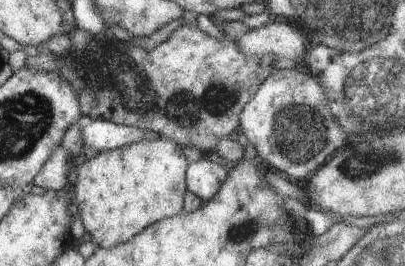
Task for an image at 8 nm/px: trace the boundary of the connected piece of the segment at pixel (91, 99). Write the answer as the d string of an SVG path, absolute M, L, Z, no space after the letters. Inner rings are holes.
M179 25L173 29L173 32L171 32L163 42L160 42L151 50L143 50L142 48L131 46L130 42L118 42L116 38L108 39L106 34L107 31L94 35L89 31L73 28L71 34L68 34L73 46L64 55L52 56L51 54L40 54L40 56L30 56L26 58L25 66L34 71L51 71L57 73L62 79L65 79L72 86L79 102L82 104L81 115L89 117L89 120L105 119L106 121L111 121L118 125L131 125L141 130L150 130L179 145L199 145L204 152L209 152L212 156L214 155L216 142L220 141L220 138L229 136L229 134L233 132L233 128L235 128L237 124L240 124L240 114L243 112L244 106L248 104L253 94L256 93L256 90L263 84L265 78L272 72L273 68L271 64L273 64L273 61L276 59L270 54L263 55L262 57L243 54L243 51L240 51L236 45L235 40L230 39L228 35L224 35L221 40L215 40L215 37L211 38L211 36L207 36L206 33L193 26ZM243 66L245 66L245 76L233 76L233 74L237 74Z

